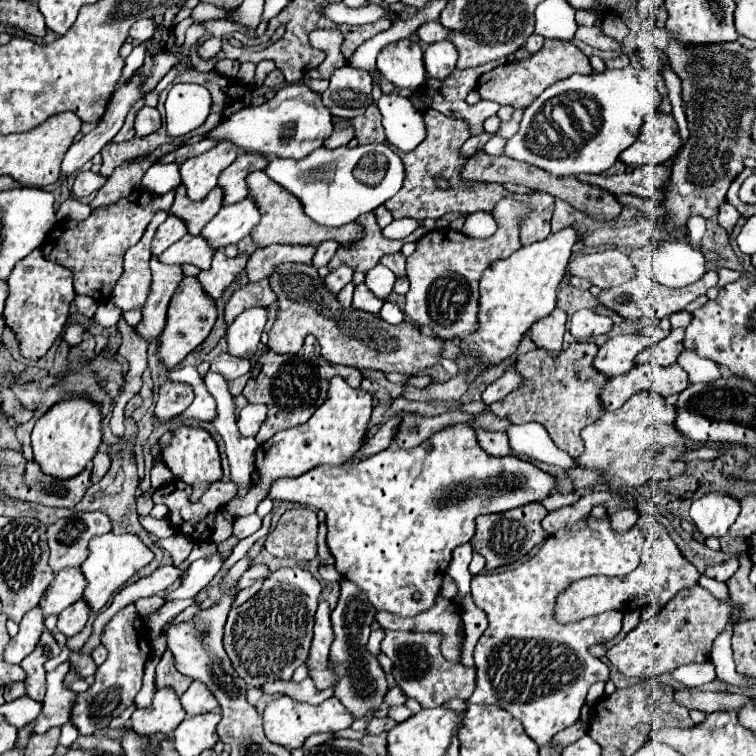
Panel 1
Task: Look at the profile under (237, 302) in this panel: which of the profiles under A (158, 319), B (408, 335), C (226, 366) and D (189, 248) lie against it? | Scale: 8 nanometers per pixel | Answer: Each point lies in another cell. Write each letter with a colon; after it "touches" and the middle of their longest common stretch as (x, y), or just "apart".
A: apart
B: touches (272, 289)
C: apart
D: apart

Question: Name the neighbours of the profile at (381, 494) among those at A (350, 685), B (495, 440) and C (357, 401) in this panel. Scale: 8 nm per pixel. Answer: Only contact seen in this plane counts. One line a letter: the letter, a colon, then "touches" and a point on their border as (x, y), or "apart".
A: touches (361, 592)
B: touches (485, 450)
C: touches (305, 473)

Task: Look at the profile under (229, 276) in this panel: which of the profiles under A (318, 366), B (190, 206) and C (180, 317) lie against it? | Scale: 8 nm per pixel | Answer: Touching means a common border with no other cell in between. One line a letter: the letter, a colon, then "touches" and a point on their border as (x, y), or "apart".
A: apart
B: apart
C: touches (206, 290)

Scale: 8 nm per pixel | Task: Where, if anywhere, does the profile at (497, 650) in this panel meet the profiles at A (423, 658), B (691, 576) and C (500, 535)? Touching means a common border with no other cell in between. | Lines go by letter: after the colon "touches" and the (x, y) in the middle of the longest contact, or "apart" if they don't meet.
A: touches (475, 683)
B: touches (597, 575)
C: touches (503, 565)

